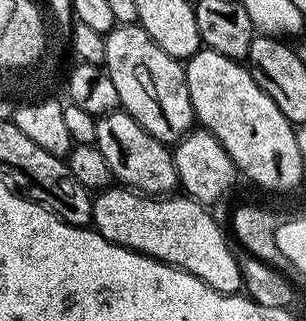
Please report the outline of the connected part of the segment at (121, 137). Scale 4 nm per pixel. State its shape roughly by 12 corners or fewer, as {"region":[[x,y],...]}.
{"region":[[125,112],[101,115],[96,145],[123,187],[179,189],[171,147]]}

